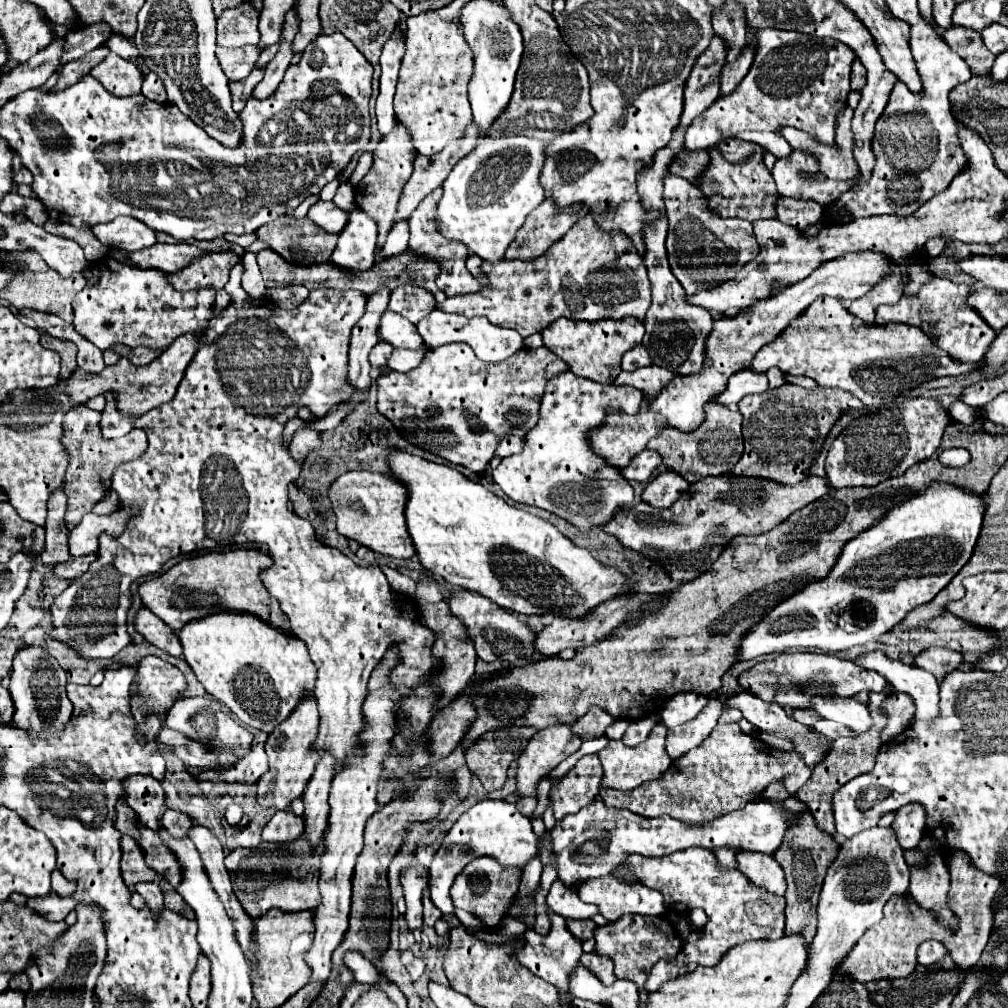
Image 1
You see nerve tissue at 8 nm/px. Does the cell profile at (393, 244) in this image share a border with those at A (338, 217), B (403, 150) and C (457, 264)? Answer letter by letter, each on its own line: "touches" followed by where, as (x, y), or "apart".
A: apart
B: touches (386, 236)
C: touches (409, 235)

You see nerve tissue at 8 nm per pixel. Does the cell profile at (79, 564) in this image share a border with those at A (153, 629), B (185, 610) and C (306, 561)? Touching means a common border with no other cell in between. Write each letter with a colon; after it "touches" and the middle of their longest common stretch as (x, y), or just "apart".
A: apart
B: apart
C: touches (88, 567)

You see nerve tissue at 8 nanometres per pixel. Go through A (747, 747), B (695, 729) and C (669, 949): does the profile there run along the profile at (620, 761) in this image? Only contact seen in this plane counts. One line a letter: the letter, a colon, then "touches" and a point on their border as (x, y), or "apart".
A: touches (637, 785)
B: touches (665, 745)
C: apart

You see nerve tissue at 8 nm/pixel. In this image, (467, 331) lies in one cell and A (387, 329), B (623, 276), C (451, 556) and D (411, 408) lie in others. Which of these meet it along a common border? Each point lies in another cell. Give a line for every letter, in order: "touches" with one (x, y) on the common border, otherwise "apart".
A: touches (421, 335)
B: touches (482, 315)
C: apart
D: touches (473, 350)

